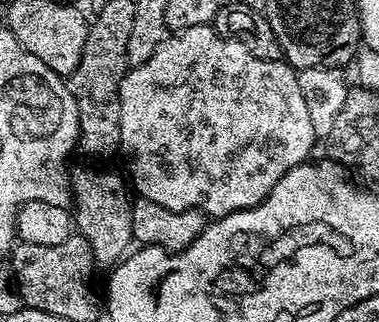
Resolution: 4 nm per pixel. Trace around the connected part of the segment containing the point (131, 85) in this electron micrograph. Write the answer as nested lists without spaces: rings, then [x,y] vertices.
[[[204,24],[203,26],[191,26],[187,30],[170,35],[147,58],[147,62],[134,64],[125,73],[121,89],[119,90],[119,130],[121,131],[121,142],[119,145],[120,155],[125,155],[125,168],[128,183],[132,191],[142,200],[150,200],[159,206],[167,206],[167,210],[182,212],[183,210],[199,210],[206,217],[216,218],[226,216],[239,210],[247,210],[259,206],[275,190],[275,182],[287,174],[295,166],[306,163],[310,159],[309,151],[313,148],[315,135],[311,126],[311,119],[307,114],[306,103],[303,93],[299,90],[297,72],[285,63],[284,59],[264,60],[255,58],[243,42],[230,40],[228,36],[220,36],[215,29]]]

